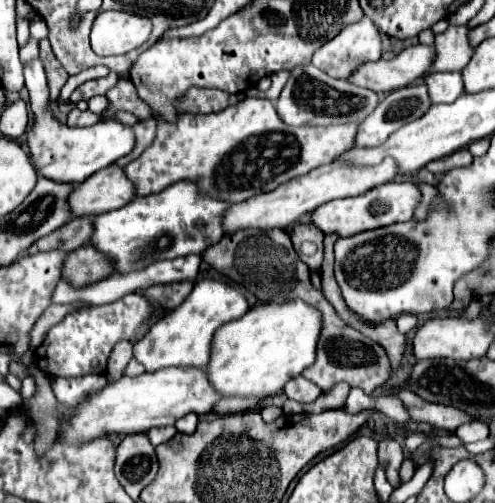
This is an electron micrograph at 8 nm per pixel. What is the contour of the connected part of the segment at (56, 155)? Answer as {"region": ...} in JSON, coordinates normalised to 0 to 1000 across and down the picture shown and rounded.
{"region":[[[83,117],[59,121],[46,133],[46,141],[51,141],[51,173],[59,177],[59,193],[63,193],[63,217],[71,225],[71,256],[59,268],[59,300],[75,332],[75,344],[83,352],[160,368],[176,352],[184,352],[192,340],[232,324],[236,316],[269,300],[273,292],[269,256],[232,237],[212,237],[204,245],[192,245],[168,256],[160,252],[139,256],[135,249],[123,249],[99,221],[99,177],[95,177],[87,121]]]}

